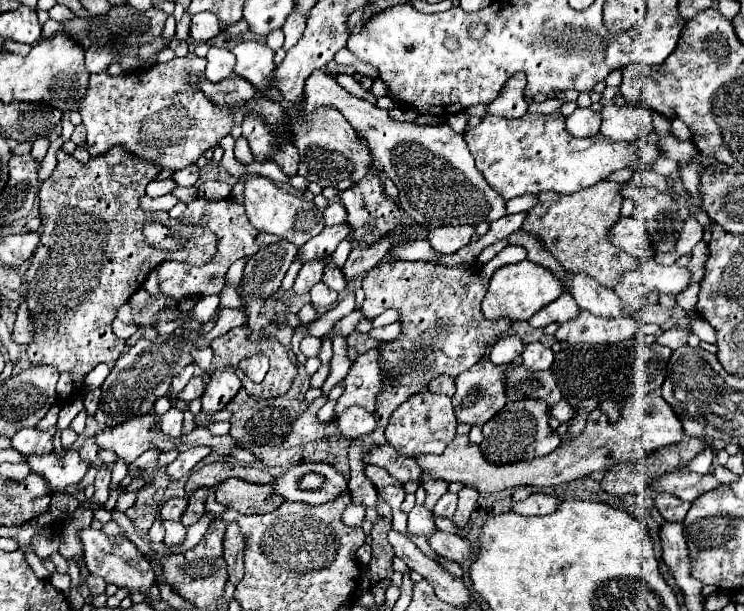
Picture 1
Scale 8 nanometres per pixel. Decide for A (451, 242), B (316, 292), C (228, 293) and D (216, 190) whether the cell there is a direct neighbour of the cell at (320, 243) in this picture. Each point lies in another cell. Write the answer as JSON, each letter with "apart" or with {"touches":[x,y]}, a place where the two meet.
{"A":"apart","B":"apart","C":"apart","D":"apart"}

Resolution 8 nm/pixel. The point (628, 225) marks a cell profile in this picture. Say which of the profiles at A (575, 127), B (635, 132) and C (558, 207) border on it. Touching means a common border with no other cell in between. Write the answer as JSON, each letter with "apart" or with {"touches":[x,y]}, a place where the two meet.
{"A":"apart","B":"apart","C":{"touches":[616,245]}}

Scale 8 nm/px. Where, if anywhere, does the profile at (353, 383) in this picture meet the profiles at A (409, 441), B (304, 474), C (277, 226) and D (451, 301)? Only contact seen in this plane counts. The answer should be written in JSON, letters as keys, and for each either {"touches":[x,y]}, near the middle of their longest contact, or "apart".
{"A":"apart","B":"apart","C":"apart","D":{"touches":[381,377]}}

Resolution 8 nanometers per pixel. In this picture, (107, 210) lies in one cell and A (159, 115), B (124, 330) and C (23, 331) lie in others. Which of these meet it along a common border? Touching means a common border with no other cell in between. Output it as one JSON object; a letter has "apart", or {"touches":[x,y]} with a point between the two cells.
{"A":{"touches":[131,153]},"B":{"touches":[114,333]},"C":{"touches":[31,321]}}

